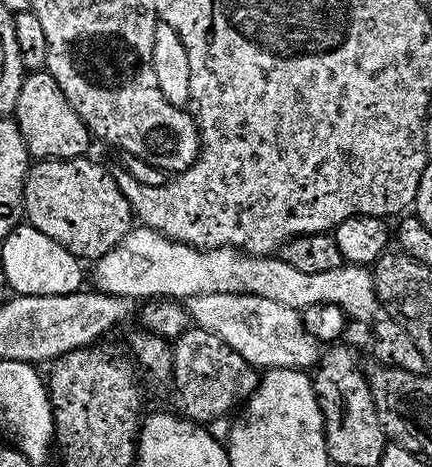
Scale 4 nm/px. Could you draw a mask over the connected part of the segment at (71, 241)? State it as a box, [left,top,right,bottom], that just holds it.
[23,157,133,260]

